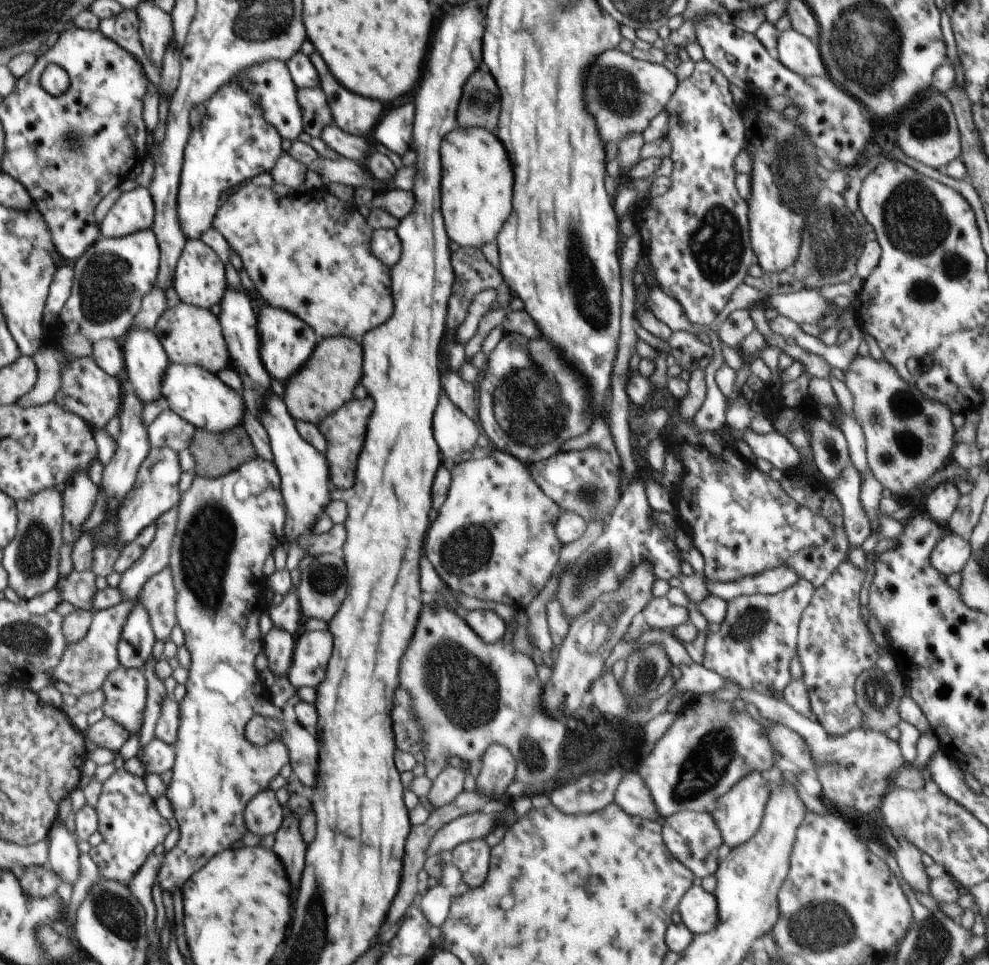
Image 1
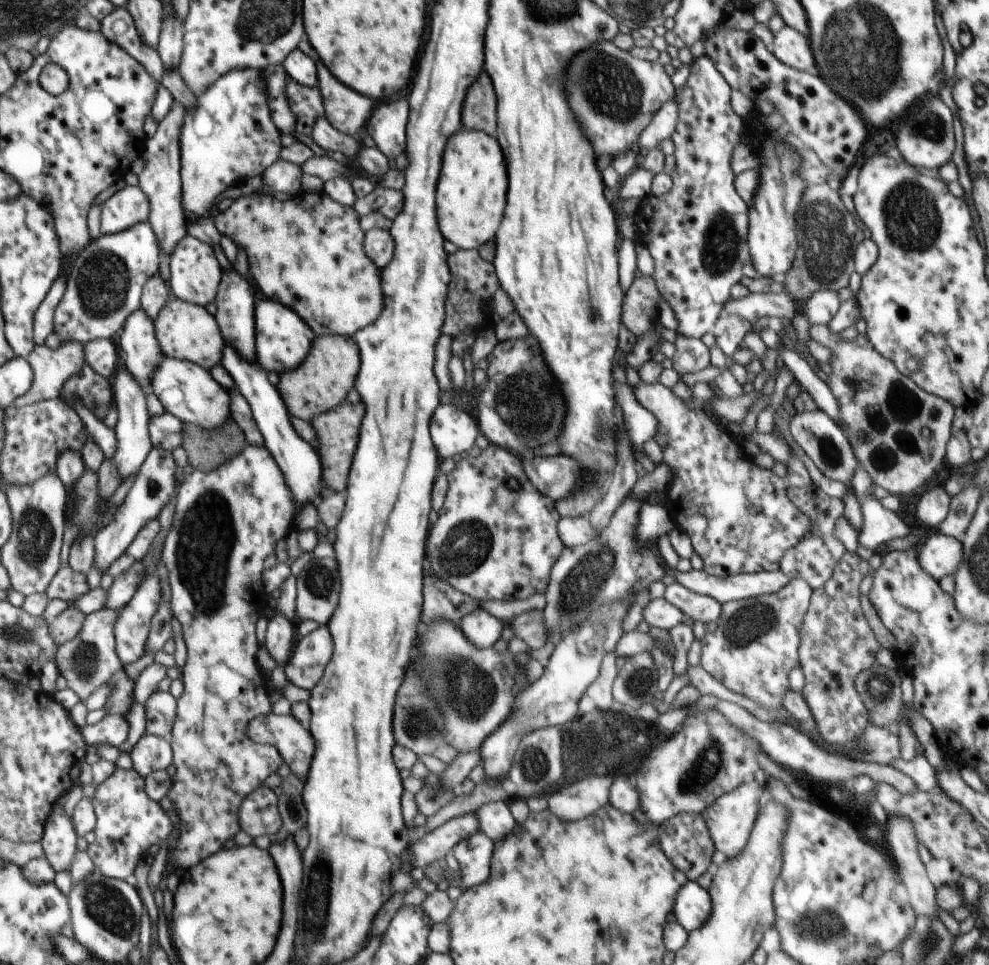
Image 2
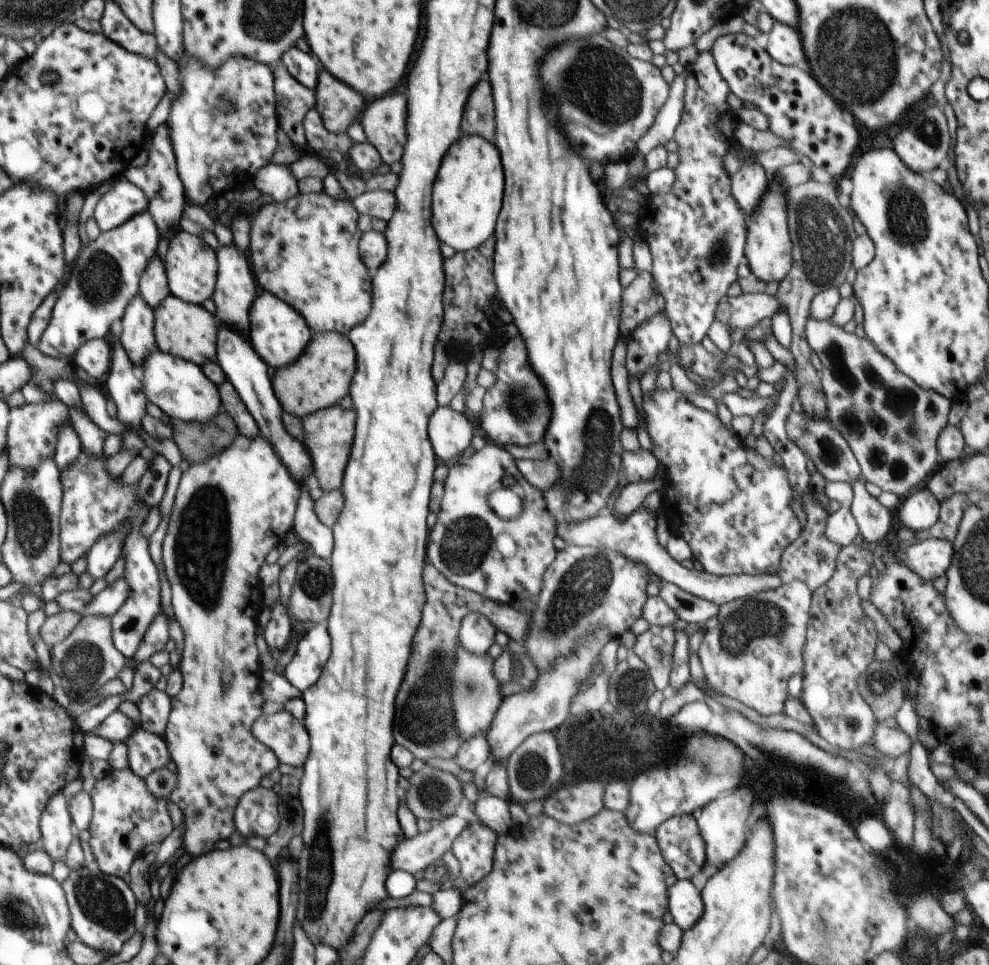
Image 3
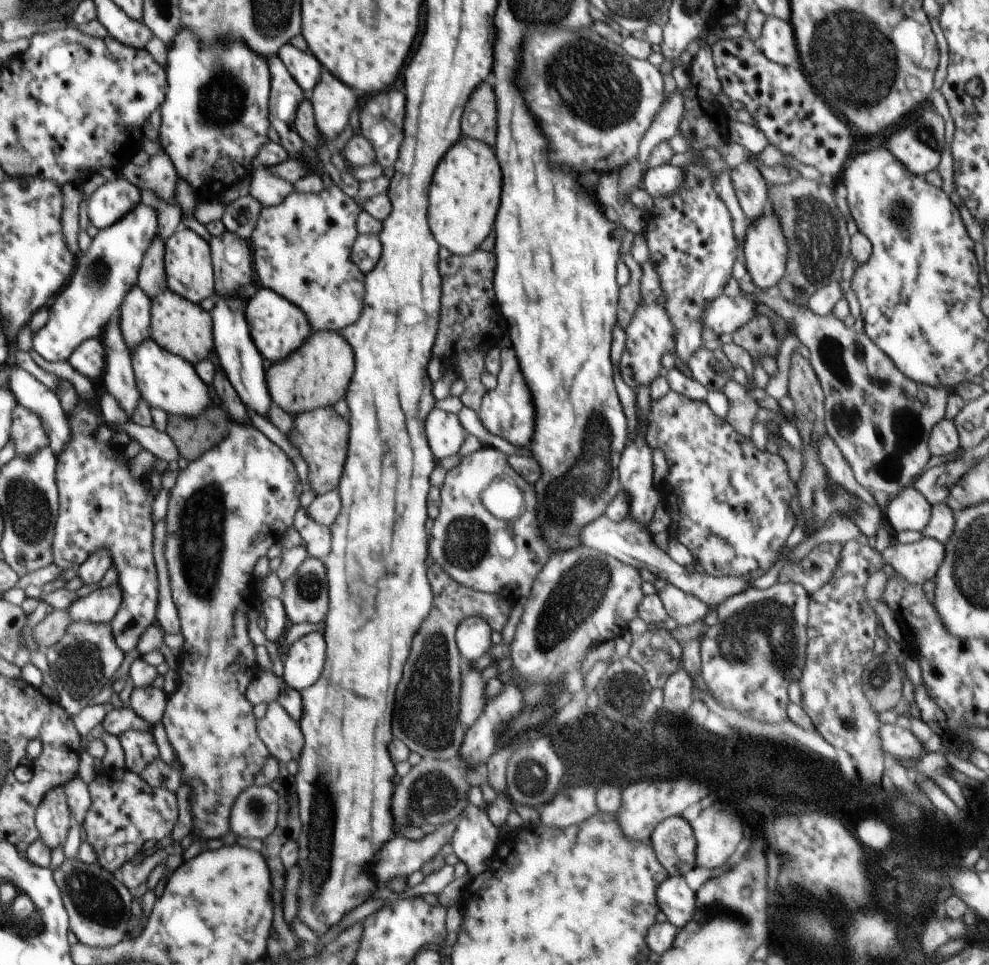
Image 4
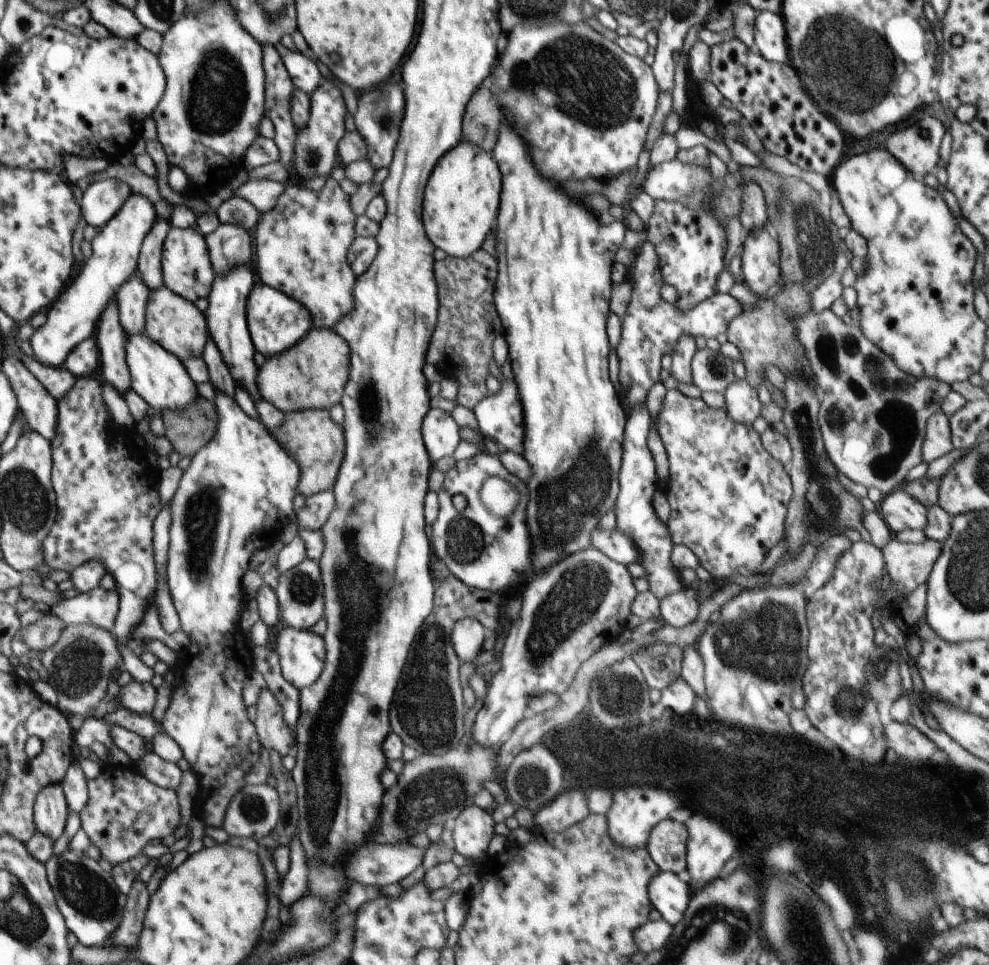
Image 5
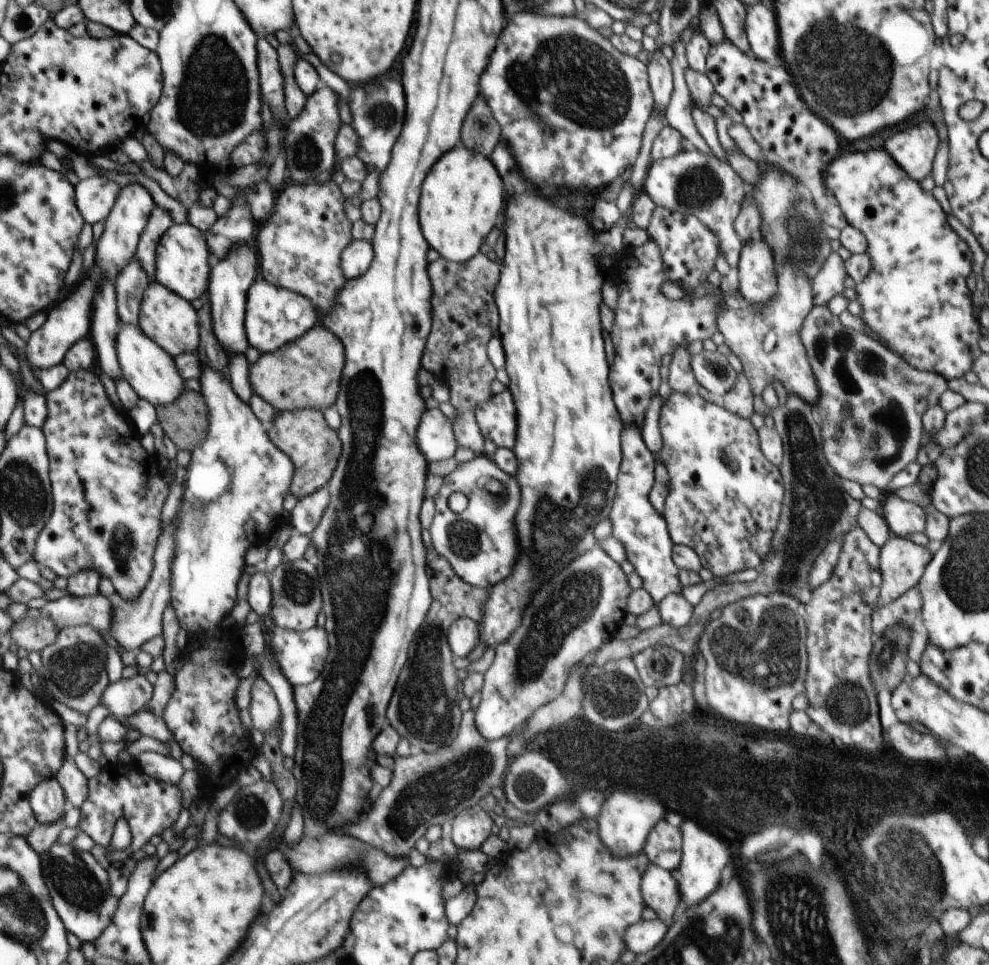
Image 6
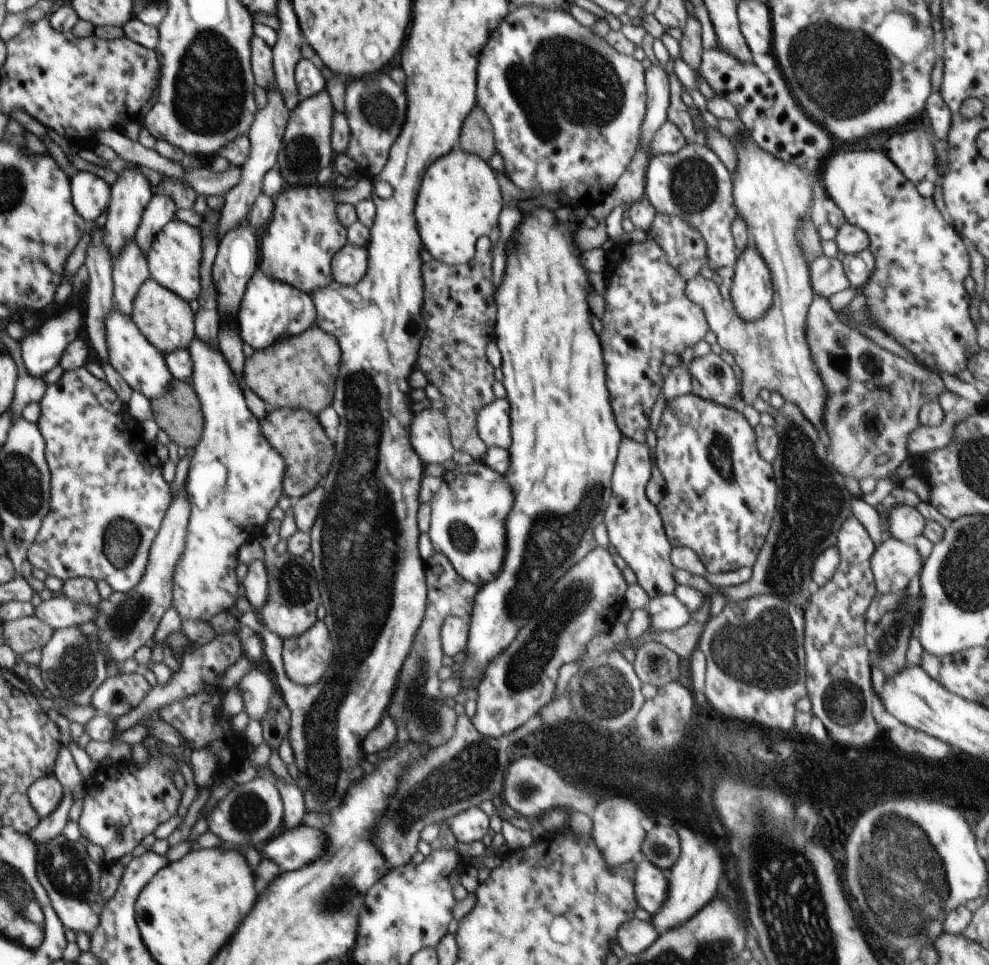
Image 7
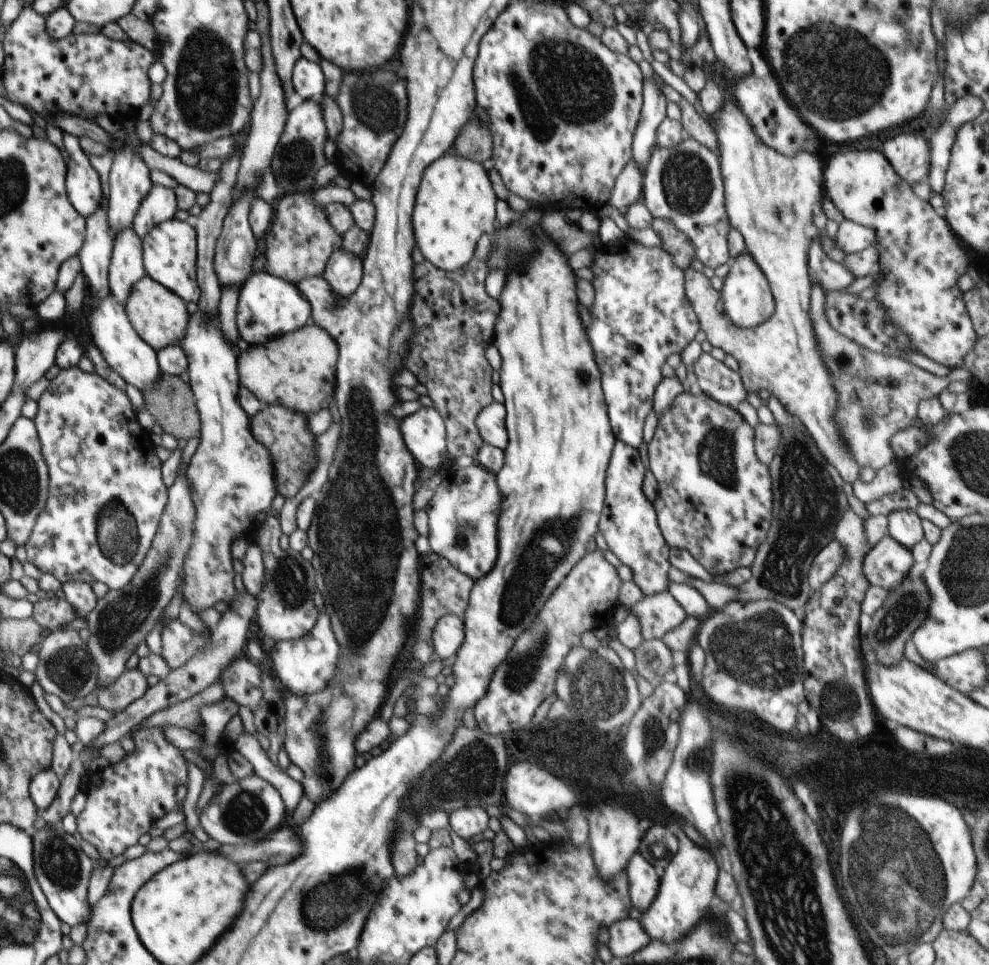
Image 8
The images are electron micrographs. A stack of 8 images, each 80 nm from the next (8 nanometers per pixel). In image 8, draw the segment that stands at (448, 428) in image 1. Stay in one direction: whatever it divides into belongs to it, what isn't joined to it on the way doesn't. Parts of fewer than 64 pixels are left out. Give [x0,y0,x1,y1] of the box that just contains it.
[399,407,449,468]

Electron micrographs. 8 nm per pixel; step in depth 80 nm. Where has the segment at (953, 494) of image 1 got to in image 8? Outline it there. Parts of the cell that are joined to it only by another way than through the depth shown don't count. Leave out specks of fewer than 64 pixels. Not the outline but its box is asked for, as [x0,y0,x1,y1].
[888,509,925,548]

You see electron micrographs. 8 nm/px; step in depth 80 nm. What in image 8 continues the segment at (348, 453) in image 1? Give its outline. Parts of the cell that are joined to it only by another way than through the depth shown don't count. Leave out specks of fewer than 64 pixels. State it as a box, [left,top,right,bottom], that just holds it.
[250,405,317,499]

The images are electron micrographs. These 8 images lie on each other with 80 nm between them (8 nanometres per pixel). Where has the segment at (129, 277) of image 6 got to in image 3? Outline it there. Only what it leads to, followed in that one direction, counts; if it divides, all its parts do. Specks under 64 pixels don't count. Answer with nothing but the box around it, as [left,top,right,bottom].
[120,295,157,371]

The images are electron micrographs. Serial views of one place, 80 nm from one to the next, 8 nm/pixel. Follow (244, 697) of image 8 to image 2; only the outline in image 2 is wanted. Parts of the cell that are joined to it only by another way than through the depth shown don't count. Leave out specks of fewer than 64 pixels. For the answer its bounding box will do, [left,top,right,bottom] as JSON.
[247,713,315,782]

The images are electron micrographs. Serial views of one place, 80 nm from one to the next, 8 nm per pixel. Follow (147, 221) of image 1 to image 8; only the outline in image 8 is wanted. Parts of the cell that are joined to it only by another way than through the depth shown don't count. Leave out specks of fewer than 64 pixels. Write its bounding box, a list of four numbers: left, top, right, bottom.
[63,132,103,216]

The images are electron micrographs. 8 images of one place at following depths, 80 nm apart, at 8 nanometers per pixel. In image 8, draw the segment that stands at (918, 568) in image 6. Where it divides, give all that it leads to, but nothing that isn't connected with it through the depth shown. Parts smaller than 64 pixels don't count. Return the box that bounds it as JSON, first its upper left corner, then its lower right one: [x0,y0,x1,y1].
[863,534,914,591]

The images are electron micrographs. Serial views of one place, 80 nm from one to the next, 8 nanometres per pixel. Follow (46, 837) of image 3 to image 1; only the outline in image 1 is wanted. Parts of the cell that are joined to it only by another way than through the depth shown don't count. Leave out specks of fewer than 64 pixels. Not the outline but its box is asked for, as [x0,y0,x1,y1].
[49,822,80,886]

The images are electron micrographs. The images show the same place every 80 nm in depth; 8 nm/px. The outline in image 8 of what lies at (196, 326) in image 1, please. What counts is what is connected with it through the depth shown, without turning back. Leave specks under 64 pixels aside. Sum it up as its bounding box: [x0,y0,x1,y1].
[125,275,189,351]

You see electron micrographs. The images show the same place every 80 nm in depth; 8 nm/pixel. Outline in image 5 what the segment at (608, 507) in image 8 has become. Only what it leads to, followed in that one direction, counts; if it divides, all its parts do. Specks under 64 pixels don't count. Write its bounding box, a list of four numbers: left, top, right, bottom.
[615,403,684,600]

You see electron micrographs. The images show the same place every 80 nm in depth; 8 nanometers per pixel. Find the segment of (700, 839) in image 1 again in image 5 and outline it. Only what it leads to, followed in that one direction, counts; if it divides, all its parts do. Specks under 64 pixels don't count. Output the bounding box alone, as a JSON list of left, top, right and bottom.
[646,818,689,874]

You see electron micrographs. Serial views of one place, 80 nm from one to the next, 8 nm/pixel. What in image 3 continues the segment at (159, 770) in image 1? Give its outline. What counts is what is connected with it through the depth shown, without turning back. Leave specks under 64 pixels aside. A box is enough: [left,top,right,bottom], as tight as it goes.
[124,728,171,779]

